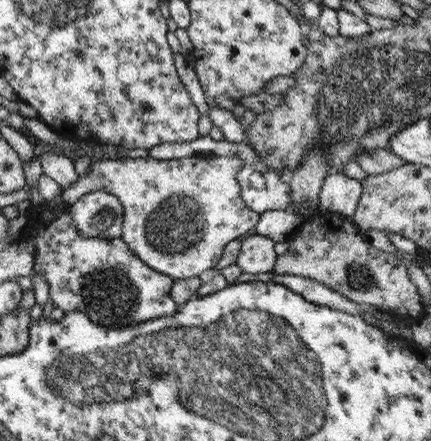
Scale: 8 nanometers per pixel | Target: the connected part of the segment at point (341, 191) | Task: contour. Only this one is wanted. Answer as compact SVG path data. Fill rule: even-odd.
M331 172L323 182L318 209L351 217L361 197L361 182L343 172Z

